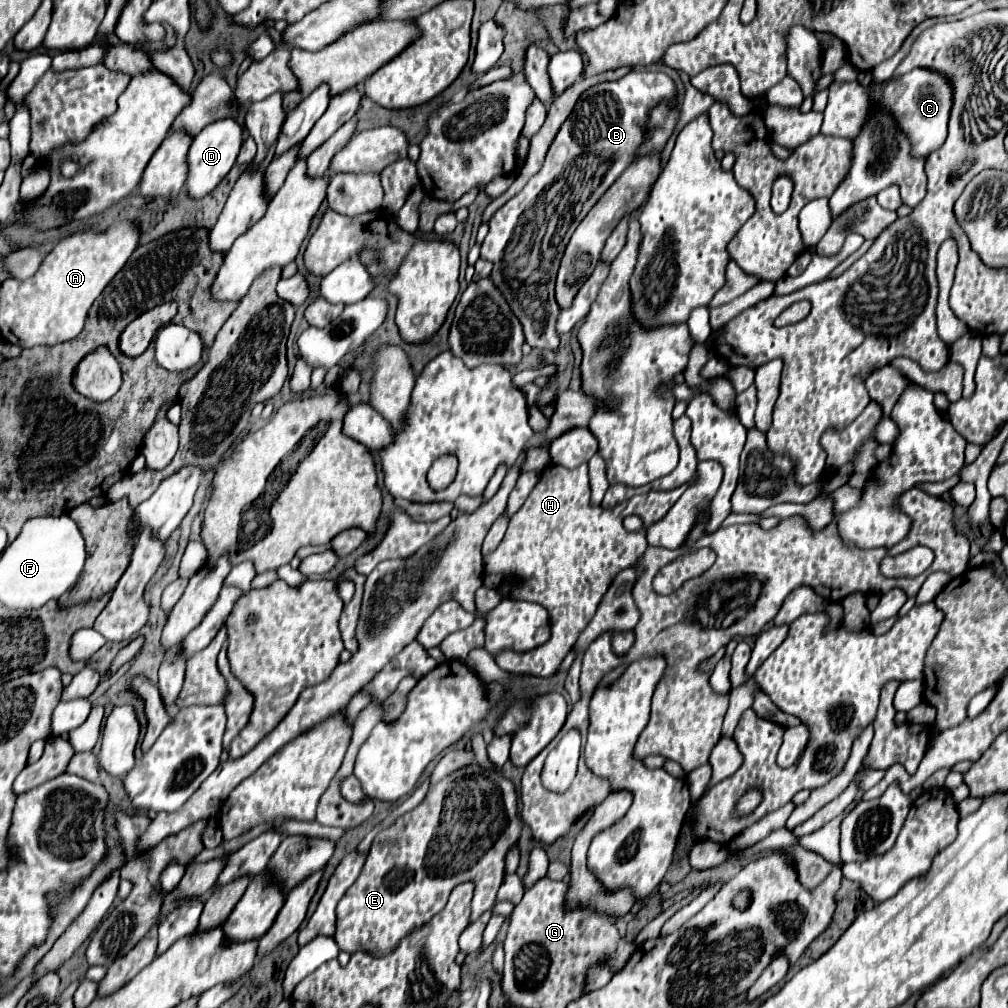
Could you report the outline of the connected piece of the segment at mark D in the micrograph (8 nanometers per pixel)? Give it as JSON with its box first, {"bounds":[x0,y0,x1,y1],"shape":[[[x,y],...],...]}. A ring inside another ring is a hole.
{"bounds":[184,119,244,199],"shape":[[[218,119],[218,121],[210,123],[204,131],[200,131],[194,137],[194,141],[192,141],[190,149],[188,149],[188,157],[186,157],[188,179],[184,183],[186,193],[192,199],[200,199],[200,197],[206,197],[208,193],[212,193],[212,189],[216,189],[216,185],[232,169],[232,165],[234,165],[234,161],[238,157],[240,145],[244,141],[242,133],[244,133],[244,129],[240,125],[236,125],[234,119]]]}

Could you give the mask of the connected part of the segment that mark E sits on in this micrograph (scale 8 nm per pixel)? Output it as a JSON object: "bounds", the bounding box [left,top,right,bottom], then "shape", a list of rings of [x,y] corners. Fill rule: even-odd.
{"bounds":[334,765,522,957],"shape":[[[468,765],[454,771],[450,777],[434,785],[414,811],[402,815],[390,829],[382,831],[372,841],[360,877],[338,903],[334,941],[346,953],[372,951],[380,957],[388,955],[402,937],[440,913],[444,903],[448,903],[452,889],[464,881],[472,881],[476,885],[470,915],[470,923],[474,923],[482,917],[482,913],[494,907],[496,893],[504,881],[504,855],[520,839],[520,831],[522,819],[516,811],[516,791],[514,785],[502,777],[502,773],[488,771],[478,765]]]}

